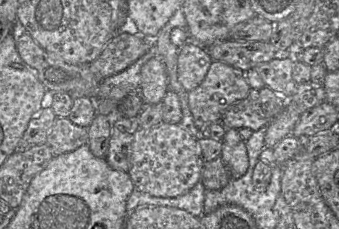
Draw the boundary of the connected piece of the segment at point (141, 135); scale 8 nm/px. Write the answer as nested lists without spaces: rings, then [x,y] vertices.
[[[162,122],[153,127],[136,126],[128,171],[136,190],[155,197],[182,196],[202,179],[203,166],[198,137],[192,136],[179,124]]]

